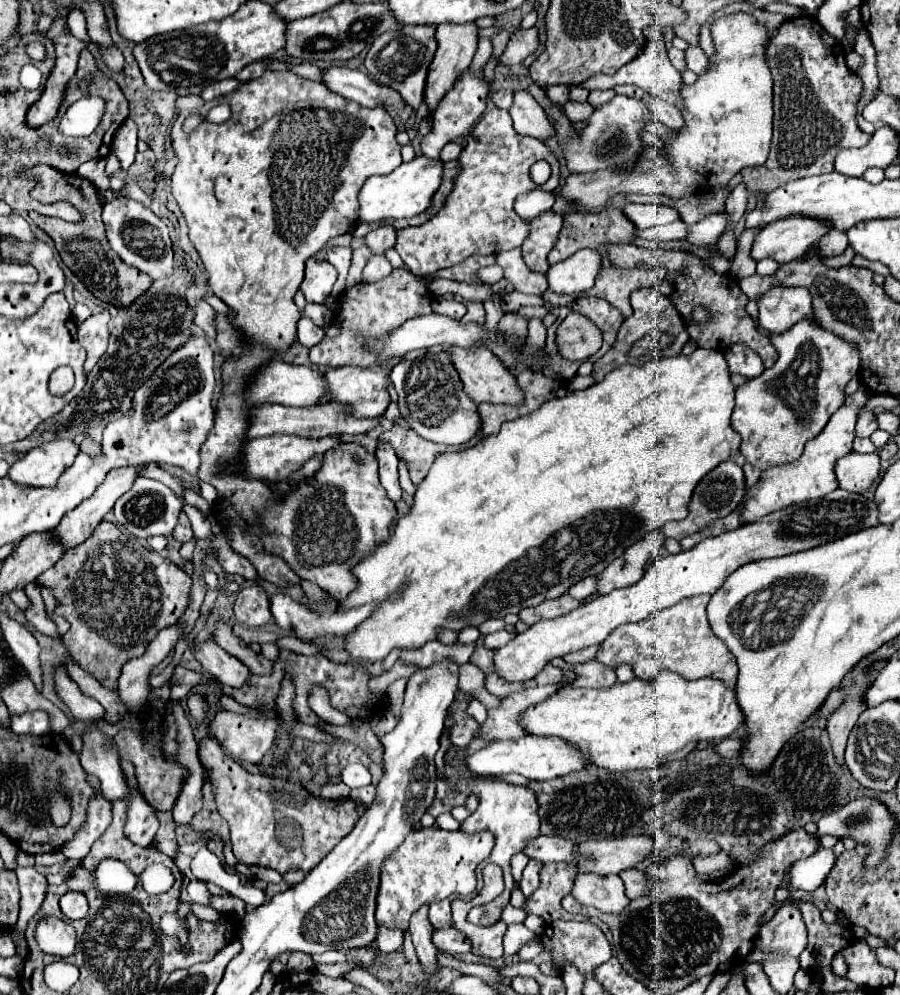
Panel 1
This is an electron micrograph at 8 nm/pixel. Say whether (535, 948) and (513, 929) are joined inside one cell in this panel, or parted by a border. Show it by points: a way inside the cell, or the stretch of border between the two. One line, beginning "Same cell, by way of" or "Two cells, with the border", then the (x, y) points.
Two cells, with the border (516, 957), (518, 950), (524, 944), (526, 944), (526, 942), (535, 939), (541, 941)

